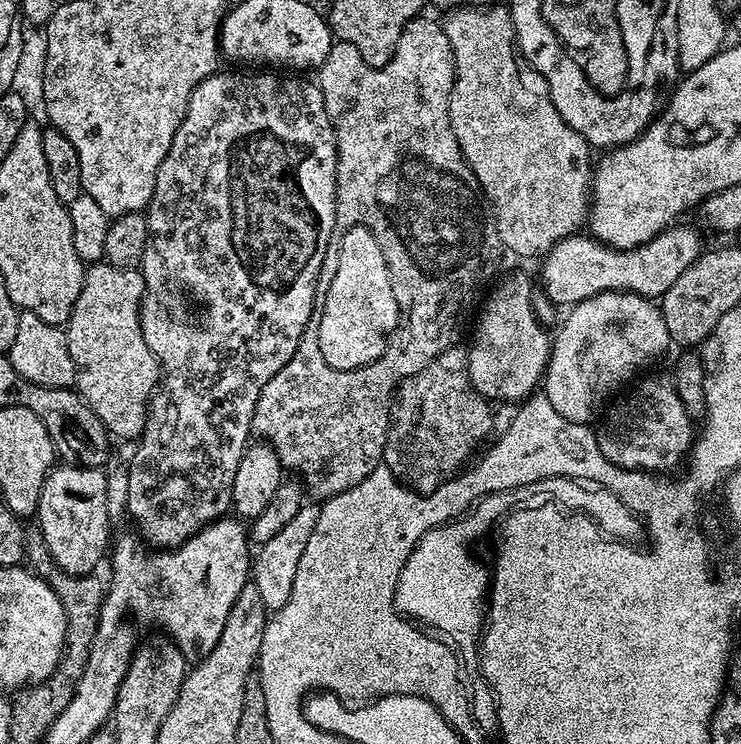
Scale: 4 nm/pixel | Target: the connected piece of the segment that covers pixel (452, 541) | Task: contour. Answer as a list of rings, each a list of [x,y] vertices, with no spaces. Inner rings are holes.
[[[553,476],[551,480],[539,480],[510,492],[495,492],[492,496],[483,497],[471,509],[467,518],[457,518],[431,528],[417,542],[406,566],[402,566],[400,571],[394,597],[400,615],[429,629],[437,628],[432,630],[452,644],[460,640],[458,644],[464,644],[464,648],[472,648],[472,644],[476,644],[476,628],[480,628],[480,604],[484,604],[484,600],[496,600],[496,576],[500,576],[500,556],[504,556],[504,528],[508,528],[508,520],[512,520],[512,516],[533,512],[568,512],[568,508],[572,508],[572,512],[580,512],[580,508],[588,508],[588,512],[592,512],[592,516],[596,516],[596,520],[600,520],[600,524],[608,528],[608,532],[616,532],[620,542],[635,545],[639,541],[639,536],[642,536],[640,517],[631,512],[614,493],[606,488],[602,492],[580,492],[580,488],[576,488],[576,480],[573,484],[560,484],[562,479],[562,476]]]

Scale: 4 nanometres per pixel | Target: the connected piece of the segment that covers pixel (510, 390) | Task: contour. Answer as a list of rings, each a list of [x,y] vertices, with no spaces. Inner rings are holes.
[[[524,272],[508,276],[488,296],[480,317],[476,320],[476,333],[468,349],[468,377],[480,395],[489,401],[516,400],[523,402],[537,391],[542,377],[548,371],[550,336],[534,318],[532,293],[534,285]]]

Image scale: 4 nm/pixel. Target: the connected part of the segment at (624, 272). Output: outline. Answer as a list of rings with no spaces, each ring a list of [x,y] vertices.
[[[684,223],[673,224],[671,228],[666,228],[654,238],[650,238],[650,242],[640,244],[636,248],[611,248],[609,244],[602,244],[588,234],[562,238],[542,257],[542,263],[544,263],[540,268],[540,280],[544,283],[541,284],[542,290],[558,306],[571,306],[591,296],[597,296],[600,292],[634,292],[639,296],[662,298],[666,290],[674,286],[676,279],[685,270],[690,270],[690,266],[700,257],[702,251],[701,229],[691,228],[690,225]]]

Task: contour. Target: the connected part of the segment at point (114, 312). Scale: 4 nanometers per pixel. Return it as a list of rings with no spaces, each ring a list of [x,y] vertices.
[[[107,262],[94,264],[84,273],[82,290],[66,325],[70,358],[74,358],[76,367],[75,391],[79,392],[80,397],[94,410],[94,414],[109,433],[113,437],[120,436],[118,438],[121,441],[132,442],[145,435],[148,399],[155,388],[157,391],[162,380],[160,362],[150,350],[140,325],[140,314],[145,299],[144,273],[140,268],[119,268]]]

